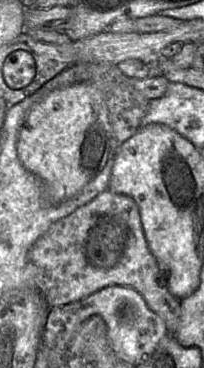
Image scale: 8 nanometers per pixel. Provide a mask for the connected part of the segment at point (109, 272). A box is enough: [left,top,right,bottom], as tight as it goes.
[26,189,181,333]

